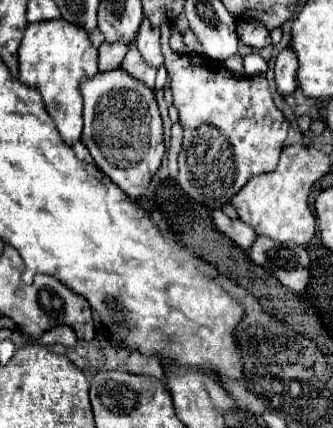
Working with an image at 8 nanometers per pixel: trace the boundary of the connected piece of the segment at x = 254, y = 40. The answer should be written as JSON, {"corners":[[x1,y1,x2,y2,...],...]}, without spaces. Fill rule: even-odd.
{"corners":[[241,19,237,23,237,33,239,33,239,39,253,49,271,45,269,29,265,25,261,25,261,21,257,21,257,19]]}

